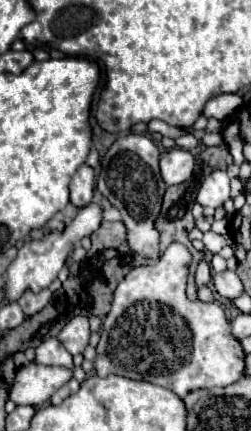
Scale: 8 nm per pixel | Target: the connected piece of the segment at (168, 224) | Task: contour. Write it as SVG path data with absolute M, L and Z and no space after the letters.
M184 181L180 185L166 189L162 215L156 221L156 229L162 233L160 251L166 249L172 241L192 245L186 227L194 227L194 217L190 213L194 201L196 201L196 185L192 185L192 181Z

